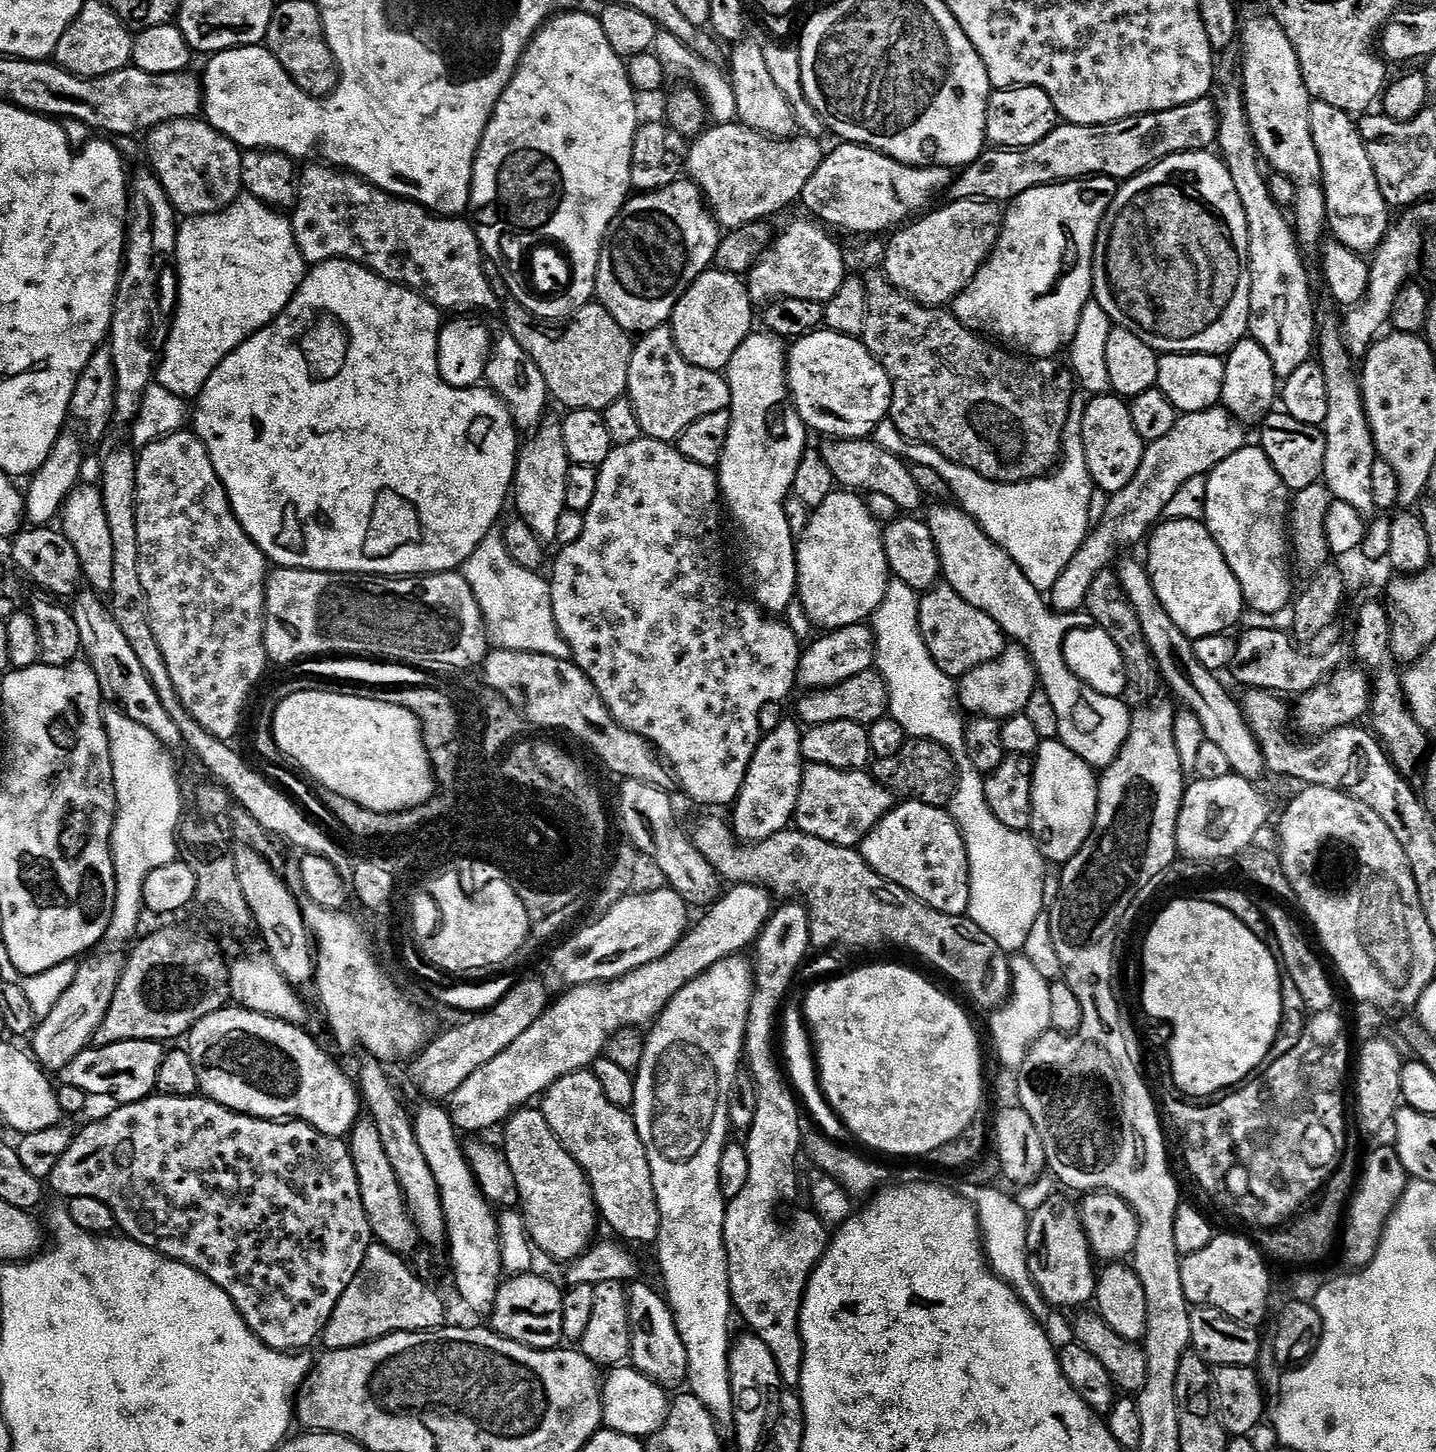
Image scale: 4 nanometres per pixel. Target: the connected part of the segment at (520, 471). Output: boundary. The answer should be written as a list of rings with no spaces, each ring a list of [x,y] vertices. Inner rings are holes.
[[[545,423],[531,438],[533,440],[518,452],[514,500],[516,496],[519,519],[528,523],[541,542],[552,542],[558,534],[558,518],[562,518],[566,510],[566,478],[570,463],[568,451],[559,423]]]

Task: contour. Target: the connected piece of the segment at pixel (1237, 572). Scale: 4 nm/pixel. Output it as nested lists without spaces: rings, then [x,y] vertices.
[[[1245,446],[1231,454],[1225,461],[1217,465],[1207,474],[1206,510],[1203,523],[1208,525],[1214,542],[1222,550],[1234,578],[1238,578],[1238,586],[1244,595],[1245,605],[1264,616],[1272,616],[1275,612],[1286,609],[1293,603],[1292,576],[1288,573],[1290,564],[1290,493],[1278,478],[1270,458],[1266,458],[1263,448]]]

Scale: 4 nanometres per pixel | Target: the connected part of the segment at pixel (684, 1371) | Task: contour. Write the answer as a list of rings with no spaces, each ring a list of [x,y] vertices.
[[[629,1283],[626,1288],[628,1322],[632,1330],[631,1367],[637,1368],[665,1390],[679,1389],[688,1379],[688,1359],[686,1346],[676,1329],[675,1315],[661,1293],[659,1296],[650,1285],[640,1283]]]

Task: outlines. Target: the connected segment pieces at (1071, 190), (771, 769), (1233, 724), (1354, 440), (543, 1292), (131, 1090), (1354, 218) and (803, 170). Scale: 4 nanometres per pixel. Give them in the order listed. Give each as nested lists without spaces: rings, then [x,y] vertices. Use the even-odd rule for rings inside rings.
[[[1089,176],[1082,180],[1065,180],[1063,184],[1043,184],[1041,188],[1026,190],[1026,194],[1011,201],[1007,205],[1008,212],[1006,208],[1002,216],[996,247],[972,283],[956,297],[954,315],[964,324],[985,328],[980,330],[989,337],[1009,340],[1004,342],[1025,348],[1020,350],[1032,358],[1052,358],[1057,355],[1055,352],[1063,348],[1065,351],[1078,330],[1082,310],[1094,296],[1092,259],[1095,256],[1097,259],[1098,237],[1117,187],[1117,181],[1108,176]]]
[[[795,721],[788,722],[784,726],[784,731],[780,730],[777,734],[765,733],[760,739],[760,744],[756,747],[750,766],[747,768],[746,778],[743,780],[743,785],[740,787],[740,792],[732,806],[734,814],[730,816],[730,826],[741,843],[753,844],[765,841],[766,838],[785,831],[795,817],[804,769],[804,759],[800,755],[802,734],[796,728],[798,729],[798,726]]]
[[[1136,560],[1119,561],[1118,575],[1124,587],[1130,606],[1134,606],[1134,614],[1138,614],[1138,623],[1142,625],[1142,634],[1146,634],[1146,642],[1150,646],[1156,666],[1160,669],[1163,683],[1181,700],[1187,711],[1197,716],[1205,732],[1206,740],[1219,746],[1230,761],[1232,772],[1238,776],[1257,778],[1265,775],[1264,755],[1250,730],[1244,717],[1244,710],[1239,699],[1228,693],[1217,673],[1206,670],[1202,662],[1194,654],[1194,643],[1179,626],[1170,618],[1166,606],[1162,606],[1162,598],[1158,598],[1158,590],[1154,590],[1154,582],[1150,578],[1147,567]]]
[[[1339,331],[1319,333],[1318,363],[1324,367],[1328,383],[1328,417],[1322,425],[1326,438],[1323,483],[1328,485],[1339,503],[1349,504],[1359,516],[1368,518],[1377,511],[1371,490],[1371,470],[1378,459],[1376,443],[1372,441],[1368,415],[1364,413],[1364,397],[1357,373],[1352,373],[1354,360],[1349,356]]]
[[[535,1274],[513,1275],[505,1279],[496,1291],[496,1301],[493,1302],[490,1315],[492,1331],[507,1340],[525,1344],[531,1348],[558,1348],[564,1340],[562,1330],[562,1306],[564,1292],[552,1280]]]
[[[131,1040],[114,1042],[101,1048],[89,1046],[74,1058],[60,1073],[65,1084],[85,1092],[89,1098],[95,1096],[117,1096],[120,1104],[133,1104],[153,1095],[157,1091],[156,1079],[164,1062],[166,1048],[158,1040]]]
[[[1321,100],[1313,103],[1310,110],[1310,130],[1314,134],[1314,146],[1318,150],[1318,158],[1324,175],[1324,197],[1328,203],[1330,232],[1335,239],[1347,245],[1352,252],[1361,254],[1375,253],[1390,227],[1390,209],[1382,198],[1382,190],[1378,186],[1378,178],[1374,174],[1374,166],[1370,166],[1370,154],[1366,154],[1366,146],[1360,137],[1357,121],[1351,115]]]
[[[733,122],[731,124],[713,123],[699,133],[686,148],[686,164],[693,184],[697,184],[719,227],[724,230],[741,228],[747,224],[758,224],[767,221],[767,216],[788,208],[799,201],[804,195],[806,182],[810,182],[814,170],[823,162],[826,152],[820,149],[821,141],[806,135],[787,140],[773,140],[755,132],[745,124]]]

